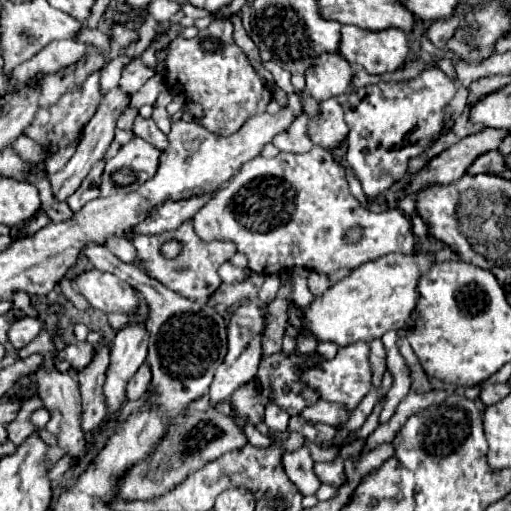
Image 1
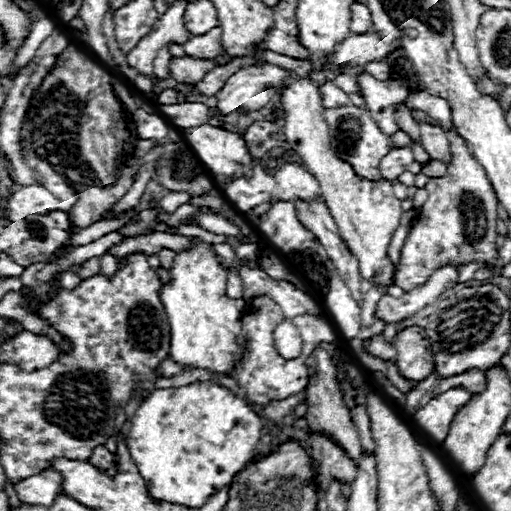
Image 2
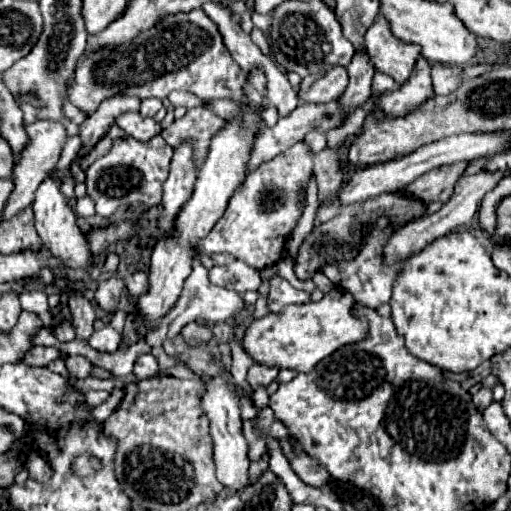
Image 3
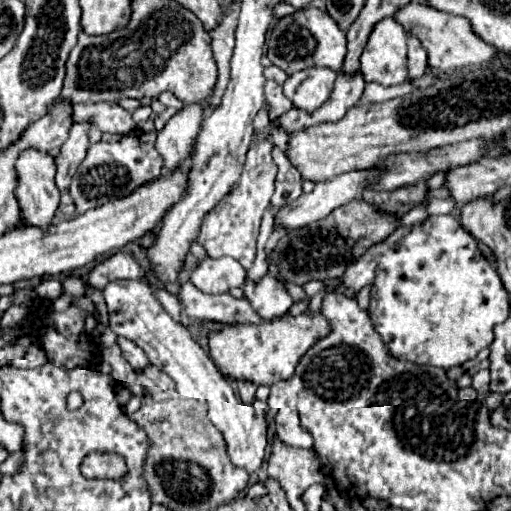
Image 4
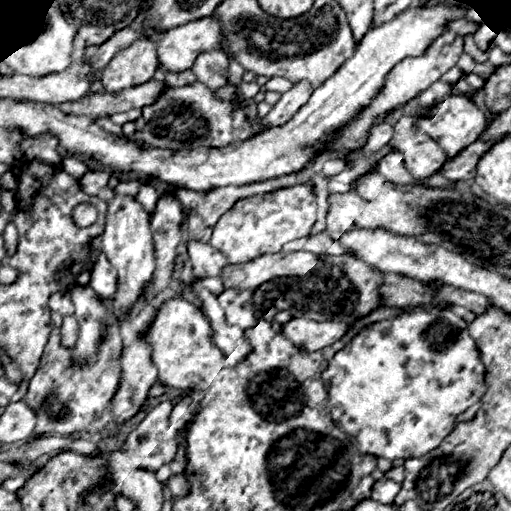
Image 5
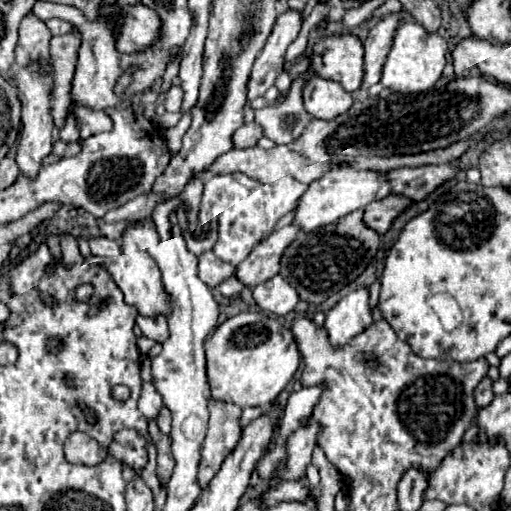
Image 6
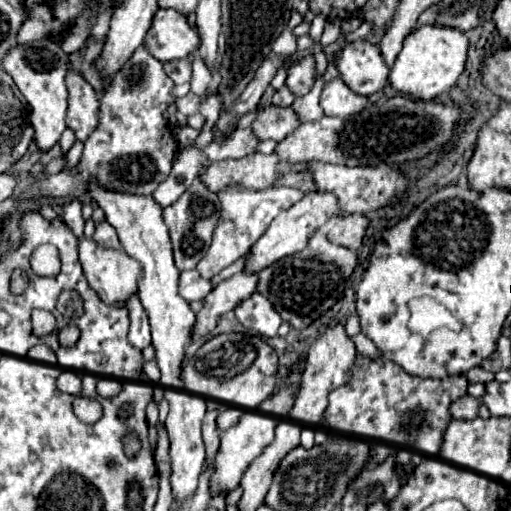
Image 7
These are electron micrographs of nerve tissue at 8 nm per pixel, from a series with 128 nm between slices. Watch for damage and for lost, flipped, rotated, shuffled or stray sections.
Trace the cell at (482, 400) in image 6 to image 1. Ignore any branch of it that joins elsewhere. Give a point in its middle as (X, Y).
(490, 395)

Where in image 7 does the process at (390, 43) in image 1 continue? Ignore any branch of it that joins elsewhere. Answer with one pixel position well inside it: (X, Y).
(433, 61)

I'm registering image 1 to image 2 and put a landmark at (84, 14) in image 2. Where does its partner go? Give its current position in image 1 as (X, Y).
(15, 433)

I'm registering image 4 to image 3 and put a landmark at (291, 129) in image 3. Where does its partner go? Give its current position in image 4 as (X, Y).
(278, 129)

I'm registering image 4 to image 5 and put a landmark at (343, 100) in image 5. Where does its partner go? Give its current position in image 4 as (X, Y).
(223, 64)

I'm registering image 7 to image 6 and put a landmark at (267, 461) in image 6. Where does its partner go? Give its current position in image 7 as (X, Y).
(260, 452)

